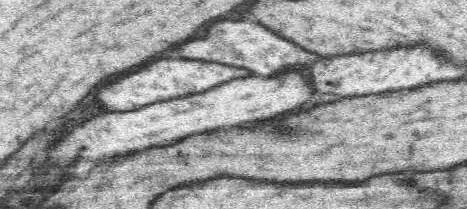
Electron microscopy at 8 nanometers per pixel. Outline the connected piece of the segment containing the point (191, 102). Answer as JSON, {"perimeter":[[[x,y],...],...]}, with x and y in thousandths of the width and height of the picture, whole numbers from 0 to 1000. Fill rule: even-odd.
{"perimeter":[[[630,311],[621,325],[612,325],[608,335],[587,344],[574,359],[561,359],[533,349],[531,359],[525,359],[522,368],[507,368],[501,378],[495,378],[493,388],[482,388],[480,397],[473,397],[471,407],[465,407],[463,416],[443,426],[441,435],[435,435],[433,445],[418,445],[405,459],[390,459],[383,469],[373,469],[364,483],[345,483],[334,488],[321,502],[310,502],[308,512],[289,522],[287,531],[272,531],[272,536],[229,536],[218,541],[216,550],[203,555],[206,569],[201,579],[193,579],[193,589],[180,589],[176,608],[165,608],[158,617],[171,617],[171,627],[152,627],[154,646],[146,646],[137,660],[137,684],[128,684],[128,703],[120,703],[116,713],[116,742],[111,742],[111,761],[116,770],[107,770],[107,780],[99,780],[99,789],[111,789],[118,794],[135,794],[146,789],[146,780],[158,780],[167,751],[178,751],[180,761],[186,761],[188,770],[201,770],[206,780],[214,780],[227,766],[244,761],[248,746],[257,737],[272,737],[278,732],[278,722],[296,722],[296,713],[313,713],[313,703],[323,694],[338,694],[338,689],[364,689],[366,679],[381,675],[388,656],[394,656],[396,646],[407,646],[409,636],[424,636],[424,632],[437,632],[437,627],[460,627],[465,608],[516,608],[522,598],[540,598],[546,589],[563,584],[570,565],[578,565],[582,555],[591,555],[593,545],[608,541],[617,526],[625,526],[634,512],[640,512],[642,502],[651,498],[655,483],[677,445],[677,392],[672,392],[670,349],[664,344],[664,330],[660,316],[651,311]]]}

